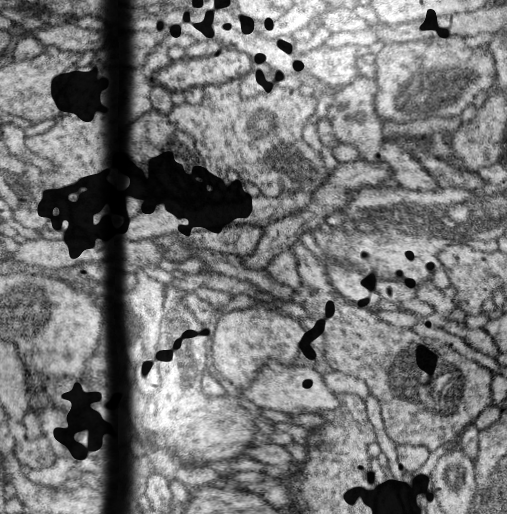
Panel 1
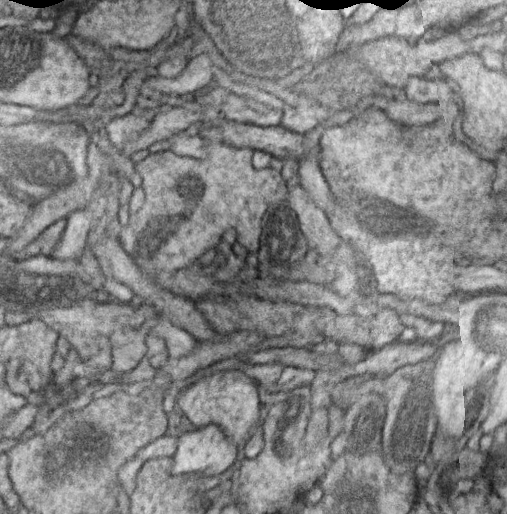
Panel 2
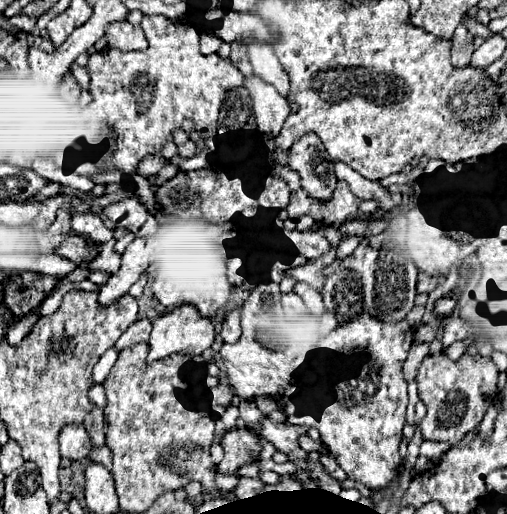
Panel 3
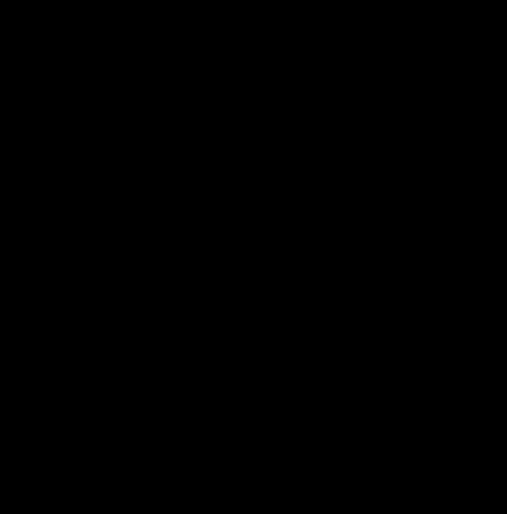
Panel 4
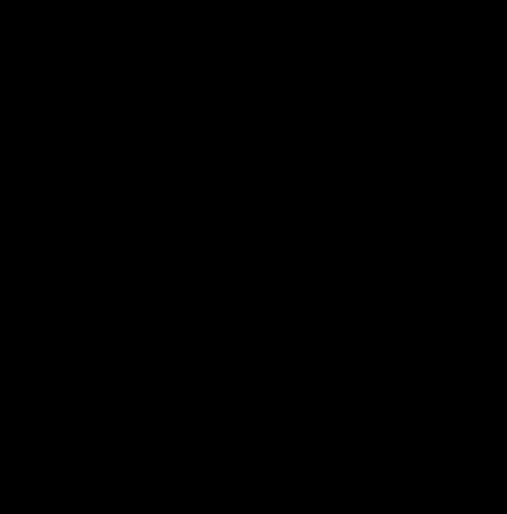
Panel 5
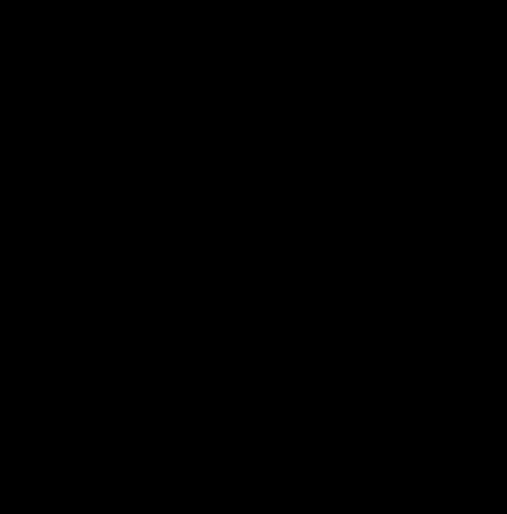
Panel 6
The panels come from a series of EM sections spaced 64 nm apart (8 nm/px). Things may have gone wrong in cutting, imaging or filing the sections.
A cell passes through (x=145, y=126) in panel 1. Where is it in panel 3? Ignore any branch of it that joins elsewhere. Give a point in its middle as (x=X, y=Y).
(x=271, y=108)

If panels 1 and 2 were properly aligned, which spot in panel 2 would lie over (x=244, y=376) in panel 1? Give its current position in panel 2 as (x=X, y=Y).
(x=234, y=440)

